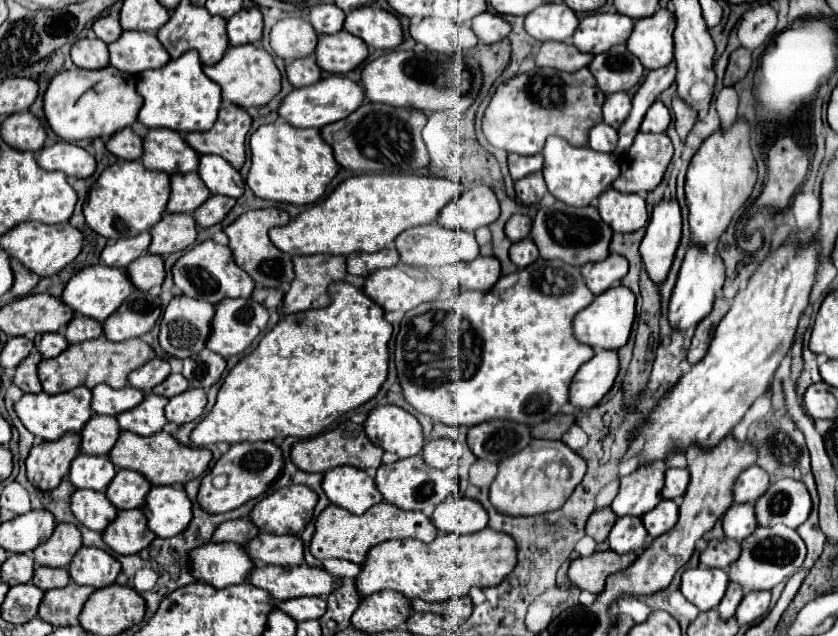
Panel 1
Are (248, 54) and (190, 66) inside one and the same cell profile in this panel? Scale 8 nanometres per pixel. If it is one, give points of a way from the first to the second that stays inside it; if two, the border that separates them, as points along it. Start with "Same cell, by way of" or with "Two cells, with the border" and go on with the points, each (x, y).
Two cells, with the border (203, 65), (204, 74), (220, 86), (223, 104)

